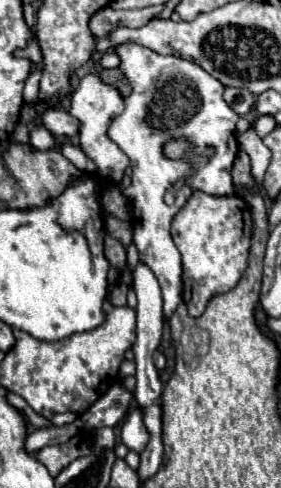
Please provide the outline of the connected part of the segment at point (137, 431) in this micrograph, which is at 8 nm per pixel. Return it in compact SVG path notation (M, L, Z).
M139 409L129 411L129 415L121 427L121 439L135 453L141 453L145 449L149 437L147 437L147 429L143 425L143 417L141 417Z

